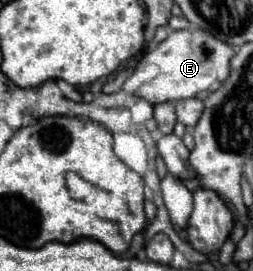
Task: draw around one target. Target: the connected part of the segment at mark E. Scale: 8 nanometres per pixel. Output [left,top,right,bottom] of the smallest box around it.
[135,28,235,104]

